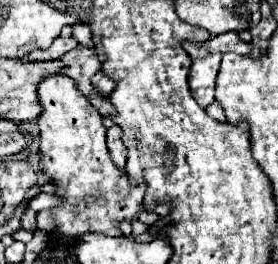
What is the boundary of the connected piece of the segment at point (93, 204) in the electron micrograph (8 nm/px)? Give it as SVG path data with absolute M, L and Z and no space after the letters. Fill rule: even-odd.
M56 74L52 78L44 78L38 86L38 96L44 112L38 116L38 130L40 130L40 164L38 168L50 178L50 182L56 186L54 196L62 198L60 204L40 210L36 214L36 226L38 230L50 234L50 238L74 237L80 238L88 232L100 232L106 236L122 236L120 222L132 220L142 210L142 198L144 198L144 186L130 186L128 176L124 170L116 168L110 160L108 148L106 148L106 128L102 124L100 112L90 104L86 96L80 94L76 84L62 74Z

